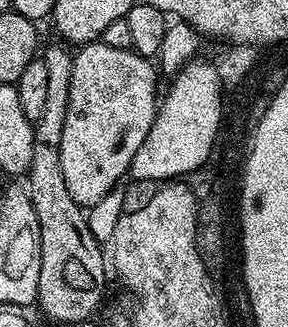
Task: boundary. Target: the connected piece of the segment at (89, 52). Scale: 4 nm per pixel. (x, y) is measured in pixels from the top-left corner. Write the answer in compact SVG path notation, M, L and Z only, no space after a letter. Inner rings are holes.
M92 42L74 53L73 78L69 78L69 110L65 110L65 131L61 133L61 174L65 174L65 186L73 202L92 206L120 187L119 179L128 175L133 156L145 142L159 109L158 75L156 65L134 50L116 50L114 46Z

